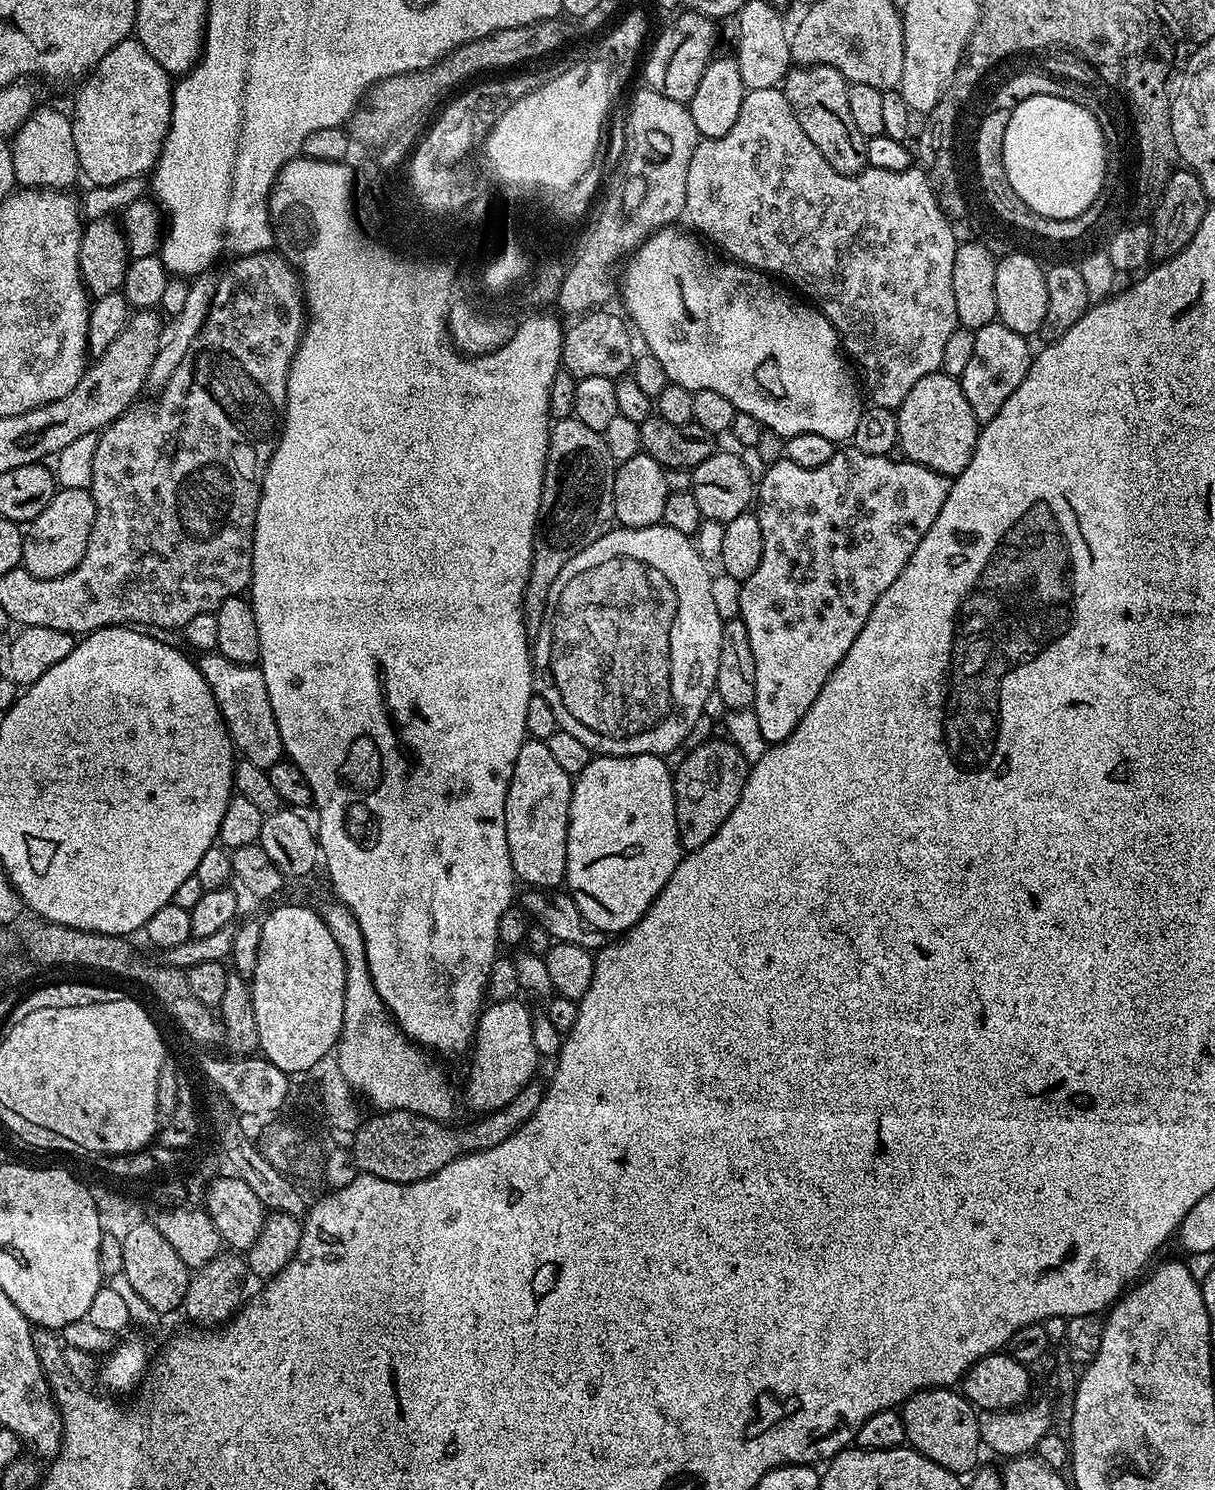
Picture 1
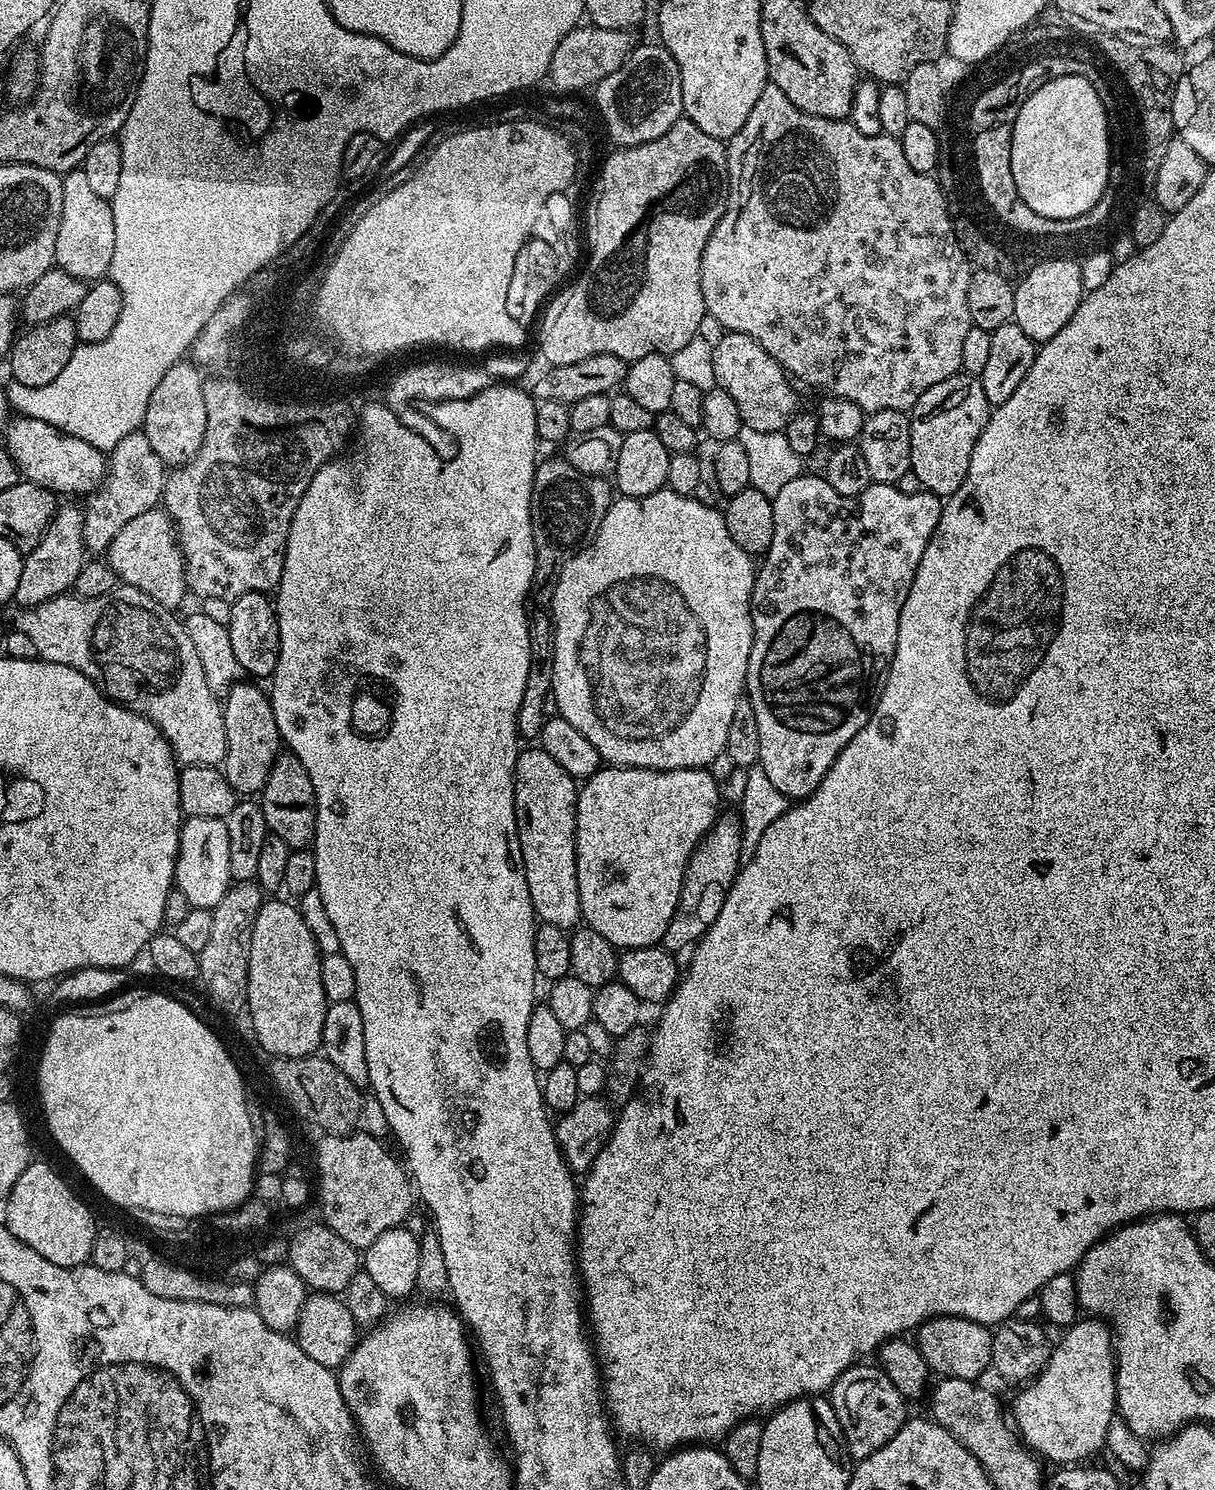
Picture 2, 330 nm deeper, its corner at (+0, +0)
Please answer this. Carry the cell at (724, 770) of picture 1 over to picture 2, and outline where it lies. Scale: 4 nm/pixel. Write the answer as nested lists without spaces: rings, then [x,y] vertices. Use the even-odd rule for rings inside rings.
[[[721,811],[712,828],[690,854],[690,862],[686,866],[682,882],[682,894],[678,898],[674,918],[670,918],[670,926],[666,926],[662,941],[662,947],[667,952],[680,954],[683,948],[691,949],[704,937],[706,930],[710,930],[714,918],[722,914],[722,906],[730,894],[730,886],[734,886],[736,876],[740,873],[743,851],[739,815],[735,811]]]

